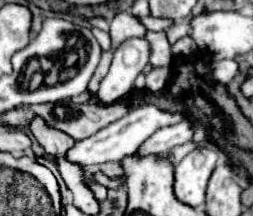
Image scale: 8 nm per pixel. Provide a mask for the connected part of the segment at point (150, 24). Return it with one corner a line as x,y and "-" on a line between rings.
138,17
146,31
168,31
168,27
172,27
172,21
168,19
156,19
156,17

